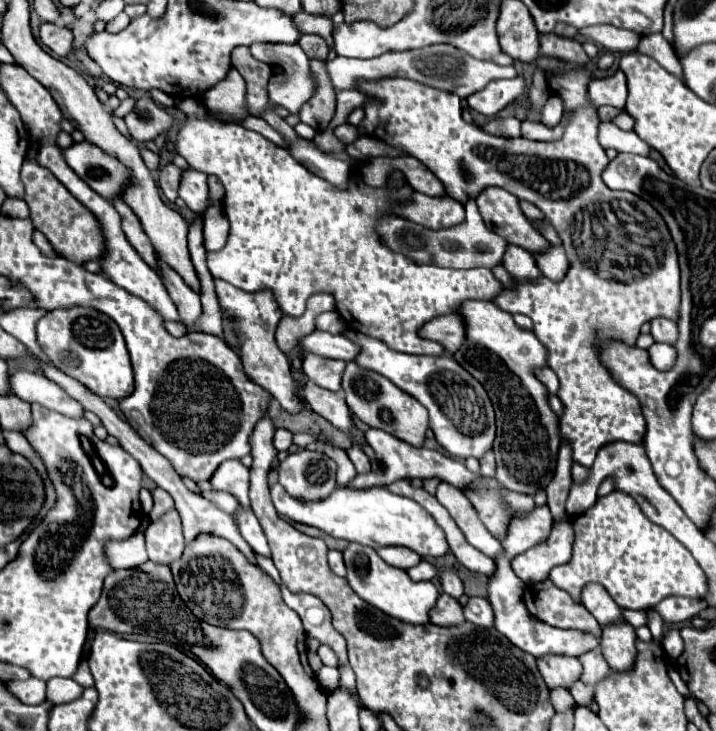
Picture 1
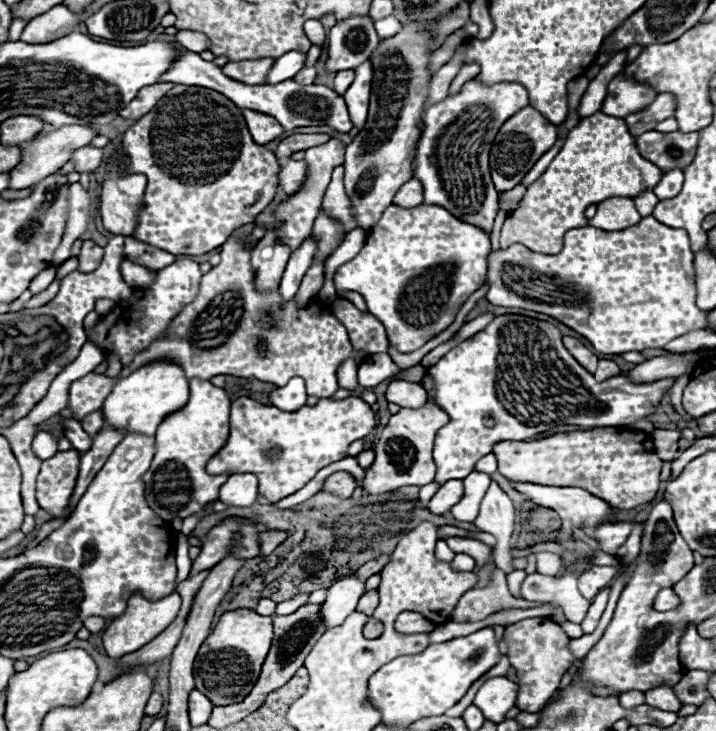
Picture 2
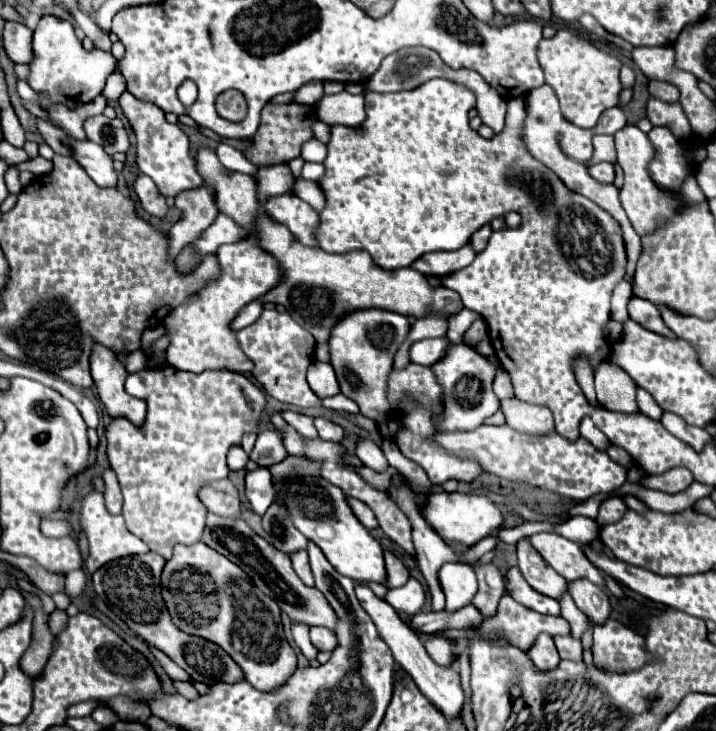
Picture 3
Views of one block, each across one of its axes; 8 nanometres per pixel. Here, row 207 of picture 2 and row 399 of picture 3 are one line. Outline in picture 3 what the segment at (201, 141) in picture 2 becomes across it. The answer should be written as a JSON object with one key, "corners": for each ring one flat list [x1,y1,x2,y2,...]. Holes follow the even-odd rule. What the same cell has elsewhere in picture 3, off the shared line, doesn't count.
{"corners":[[170,364,166,366,160,366,160,368,144,368,140,372,134,372,128,376,126,380,126,392,132,394,134,398,140,398,148,404,148,414,146,414,146,420,142,426,136,426,132,424,130,420,126,418,114,418,108,428,106,428,106,440,108,440,108,462,112,466,112,470,116,472,118,476,118,482,120,482,120,488,122,488,122,494,124,494,124,510,122,510,122,516,126,520,126,526,132,534,136,534,138,538,142,538,152,552,164,556,164,558,170,558,172,556,172,548,176,544,196,544,200,542,202,534,204,534,204,528,206,528,206,516,208,516,208,508,202,504,202,500,198,498,198,492,210,484,210,482,216,482,216,480,222,480,230,474,228,466,226,466,226,454,232,446,238,446,242,436,246,432,256,432,258,426,260,426,260,420,262,420,262,414,264,414,264,408,266,408,266,394,254,386,244,374,238,374,238,372,226,372,226,370,204,370,200,374,194,374,194,372,184,372,184,370,176,370,176,368,170,368]]}

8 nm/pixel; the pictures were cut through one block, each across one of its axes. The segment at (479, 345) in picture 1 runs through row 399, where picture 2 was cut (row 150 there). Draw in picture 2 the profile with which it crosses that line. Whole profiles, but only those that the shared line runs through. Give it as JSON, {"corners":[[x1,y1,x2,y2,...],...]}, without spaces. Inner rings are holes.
{"corners":[[526,106,518,110,514,116,510,116,510,120,506,120,506,124,502,124,502,128,498,130,498,136,494,138,494,144,490,148,490,172,496,190,504,192,518,186,524,174,536,164,536,160,554,146,556,136,558,130,554,128,554,124,550,124,532,106]]}

